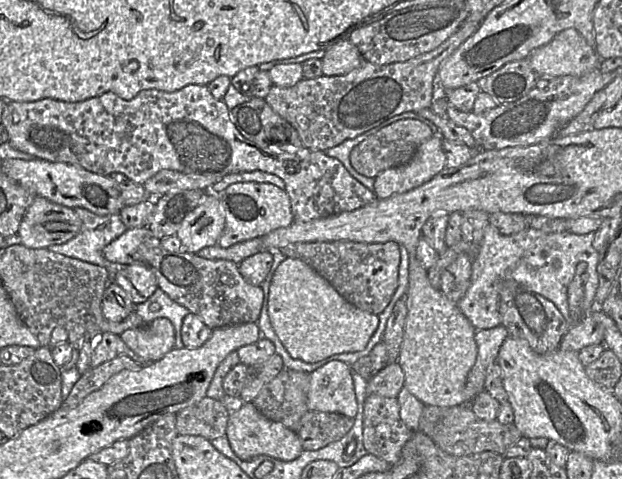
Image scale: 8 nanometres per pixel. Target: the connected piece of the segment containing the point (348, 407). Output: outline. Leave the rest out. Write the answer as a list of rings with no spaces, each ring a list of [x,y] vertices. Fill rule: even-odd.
[[[338,360],[312,371],[307,394],[309,410],[340,413],[354,418],[358,403],[352,374],[350,365]]]

